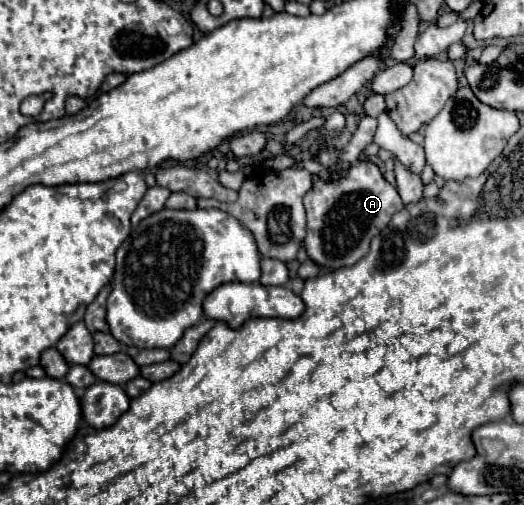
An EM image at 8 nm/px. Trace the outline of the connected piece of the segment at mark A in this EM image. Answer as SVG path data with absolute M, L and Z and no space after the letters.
M358 160L350 164L348 172L338 172L332 180L322 180L312 174L314 186L304 194L306 206L306 238L304 248L308 258L320 268L334 272L356 264L368 254L370 242L390 222L390 218L404 208L398 190L386 182L374 162Z

